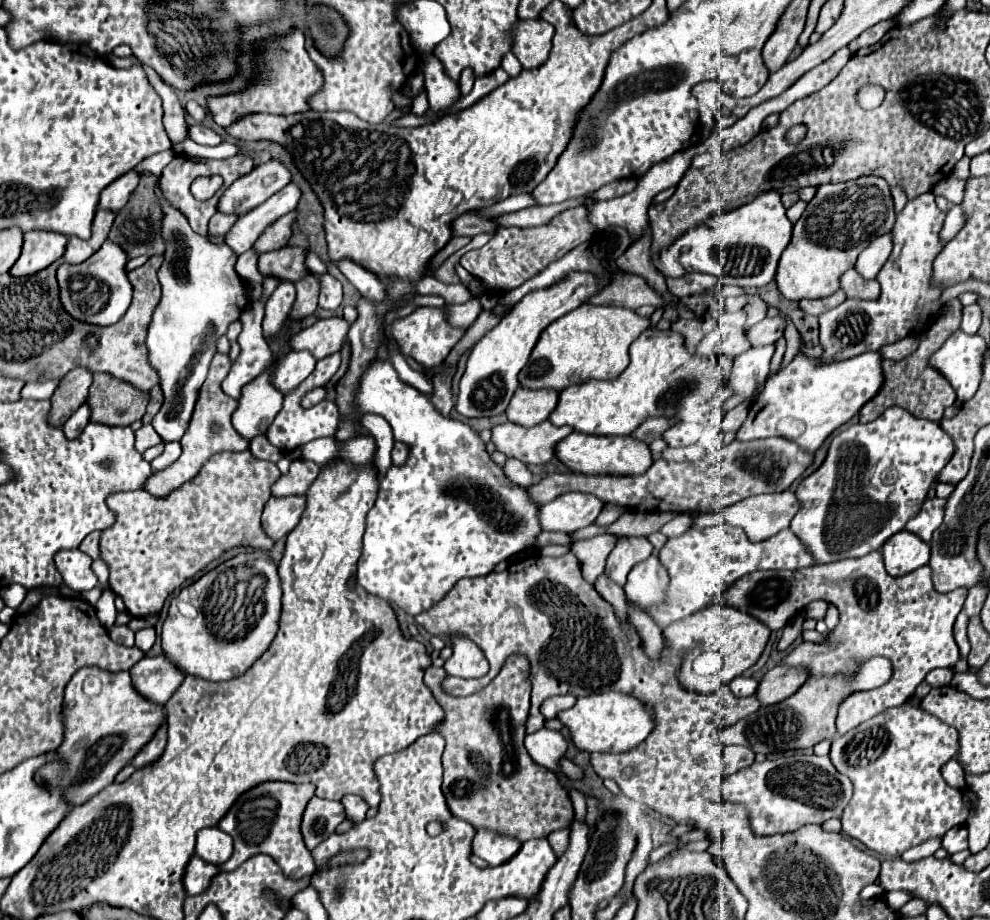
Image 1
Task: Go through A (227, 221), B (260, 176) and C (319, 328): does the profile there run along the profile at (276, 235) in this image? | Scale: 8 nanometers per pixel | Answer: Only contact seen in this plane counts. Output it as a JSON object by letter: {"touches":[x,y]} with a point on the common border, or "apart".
{"A":"apart","B":"apart","C":"apart"}

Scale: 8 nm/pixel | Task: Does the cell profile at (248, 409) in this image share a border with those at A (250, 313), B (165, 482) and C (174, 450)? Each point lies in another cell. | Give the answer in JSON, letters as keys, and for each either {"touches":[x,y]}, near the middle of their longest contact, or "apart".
{"A":{"touches":[252,382]},"B":{"touches":[233,424]},"C":"apart"}

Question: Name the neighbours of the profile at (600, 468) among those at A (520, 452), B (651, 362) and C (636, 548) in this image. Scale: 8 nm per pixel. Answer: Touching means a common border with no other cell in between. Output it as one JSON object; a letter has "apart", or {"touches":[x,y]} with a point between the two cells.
{"A":{"touches":[560,441]},"B":{"touches":[600,435]},"C":"apart"}

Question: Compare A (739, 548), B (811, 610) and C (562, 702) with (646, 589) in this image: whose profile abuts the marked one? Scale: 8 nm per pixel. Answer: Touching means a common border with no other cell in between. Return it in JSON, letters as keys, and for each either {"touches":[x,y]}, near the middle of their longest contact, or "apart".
{"A":{"touches":[669,581]},"B":"apart","C":"apart"}

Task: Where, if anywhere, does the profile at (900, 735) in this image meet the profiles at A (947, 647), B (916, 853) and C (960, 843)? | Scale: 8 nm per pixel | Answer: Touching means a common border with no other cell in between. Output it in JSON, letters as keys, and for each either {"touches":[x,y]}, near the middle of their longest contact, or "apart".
{"A":{"touches":[871,718]},"B":{"touches":[920,843]},"C":{"touches":[951,827]}}

